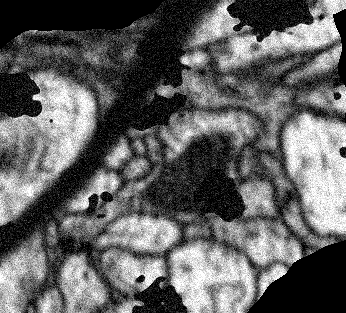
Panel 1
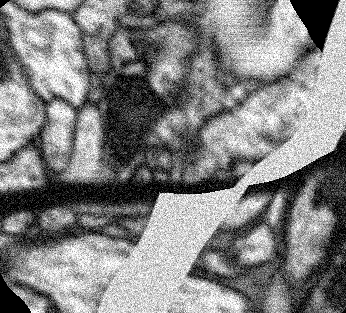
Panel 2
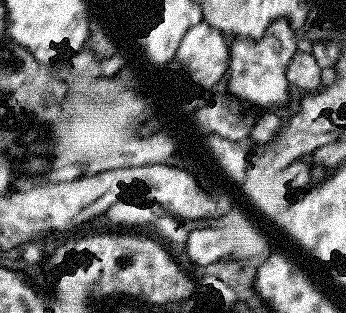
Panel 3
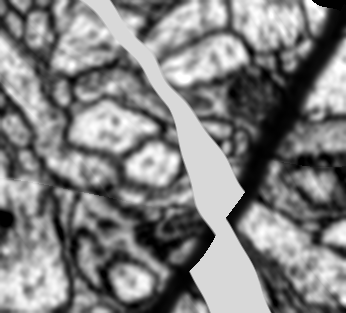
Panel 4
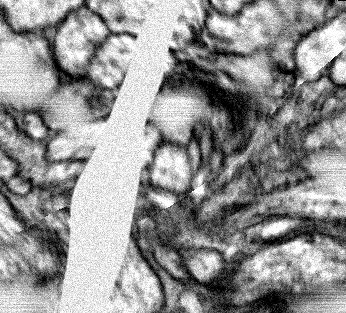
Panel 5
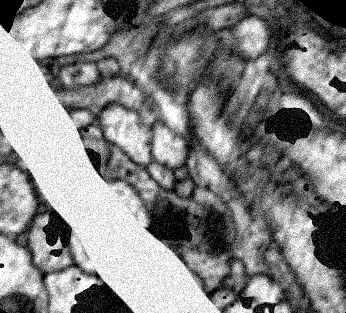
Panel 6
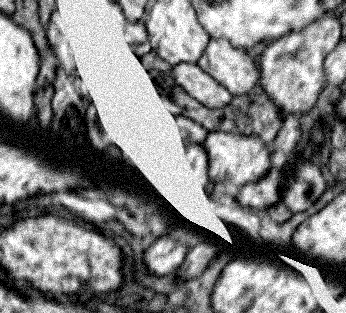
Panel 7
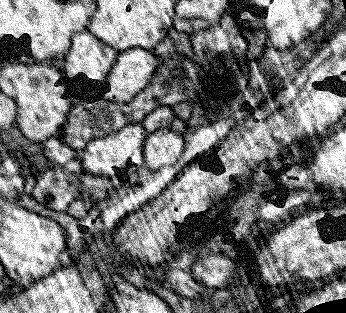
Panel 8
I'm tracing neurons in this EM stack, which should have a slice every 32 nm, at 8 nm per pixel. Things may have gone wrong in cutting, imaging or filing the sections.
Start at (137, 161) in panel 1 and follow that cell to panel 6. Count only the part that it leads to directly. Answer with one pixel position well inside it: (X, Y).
(164, 176)

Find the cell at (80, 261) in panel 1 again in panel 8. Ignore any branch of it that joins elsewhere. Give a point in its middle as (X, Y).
(40, 92)

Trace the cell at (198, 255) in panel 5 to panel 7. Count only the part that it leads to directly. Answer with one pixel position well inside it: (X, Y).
(162, 256)

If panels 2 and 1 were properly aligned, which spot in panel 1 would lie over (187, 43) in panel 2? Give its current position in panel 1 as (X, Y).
(234, 118)

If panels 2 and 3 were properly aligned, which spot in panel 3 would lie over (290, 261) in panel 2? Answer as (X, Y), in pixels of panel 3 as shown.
(186, 278)

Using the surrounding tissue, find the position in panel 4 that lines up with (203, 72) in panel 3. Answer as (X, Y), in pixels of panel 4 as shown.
(174, 40)

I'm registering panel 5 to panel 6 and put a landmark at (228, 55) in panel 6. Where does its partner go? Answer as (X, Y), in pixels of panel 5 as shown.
(200, 247)

